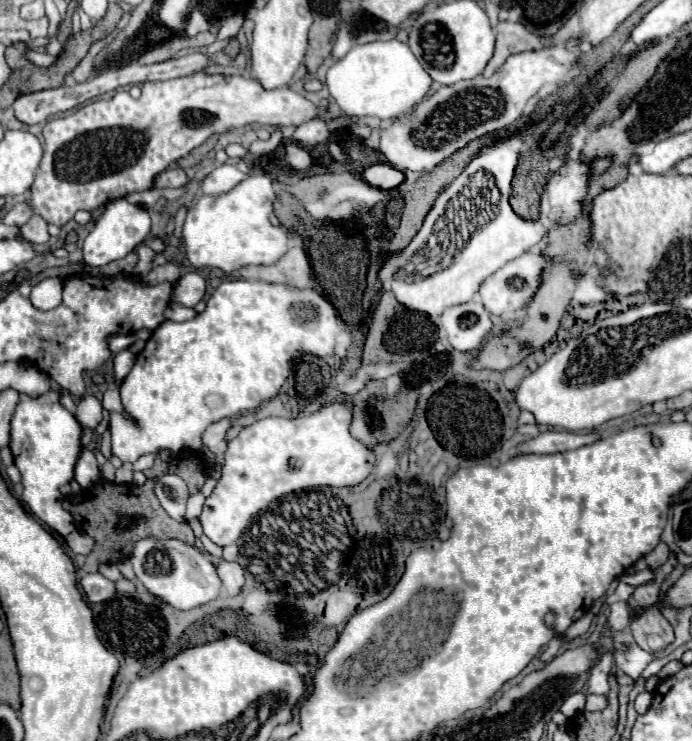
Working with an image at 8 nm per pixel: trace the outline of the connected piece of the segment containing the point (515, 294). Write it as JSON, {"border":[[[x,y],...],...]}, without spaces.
{"border":[[[524,253],[512,261],[508,261],[500,271],[496,271],[496,275],[490,275],[482,285],[480,285],[480,301],[482,305],[492,313],[498,315],[502,319],[514,319],[518,311],[522,311],[522,307],[530,301],[530,297],[534,295],[534,291],[538,289],[540,281],[540,273],[542,269],[548,265],[548,259],[540,253]]]}

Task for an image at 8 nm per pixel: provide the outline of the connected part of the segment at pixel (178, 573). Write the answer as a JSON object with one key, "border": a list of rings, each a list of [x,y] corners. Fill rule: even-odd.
{"border":[[[142,539],[132,551],[132,567],[142,585],[164,603],[176,609],[194,609],[220,595],[220,579],[216,567],[198,547],[190,547],[178,539]]]}

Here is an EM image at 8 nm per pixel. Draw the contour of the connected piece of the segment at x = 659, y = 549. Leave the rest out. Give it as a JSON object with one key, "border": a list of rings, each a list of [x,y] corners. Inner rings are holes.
{"border":[[[660,541],[658,545],[656,545],[656,549],[652,549],[648,555],[646,555],[646,563],[648,563],[648,567],[650,569],[654,569],[654,567],[658,567],[658,565],[662,565],[666,559],[668,559],[668,545],[664,543],[664,541]]]}

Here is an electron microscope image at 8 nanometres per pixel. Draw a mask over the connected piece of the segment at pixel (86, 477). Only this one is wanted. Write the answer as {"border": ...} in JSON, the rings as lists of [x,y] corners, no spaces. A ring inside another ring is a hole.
{"border":[[[84,447],[74,469],[74,481],[80,483],[82,487],[90,487],[98,481],[98,473],[100,473],[100,467],[98,467],[94,453]]]}

